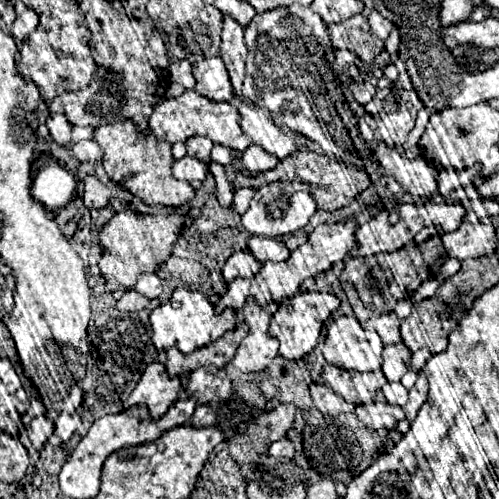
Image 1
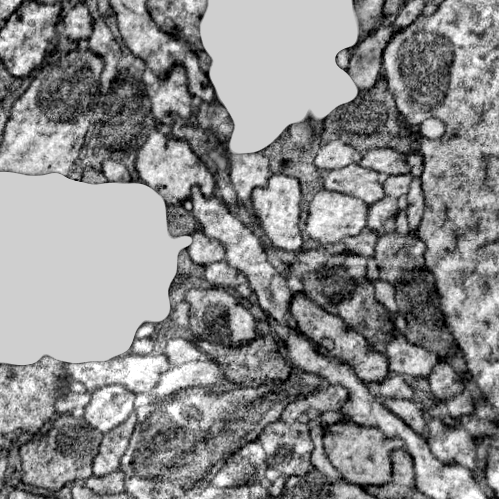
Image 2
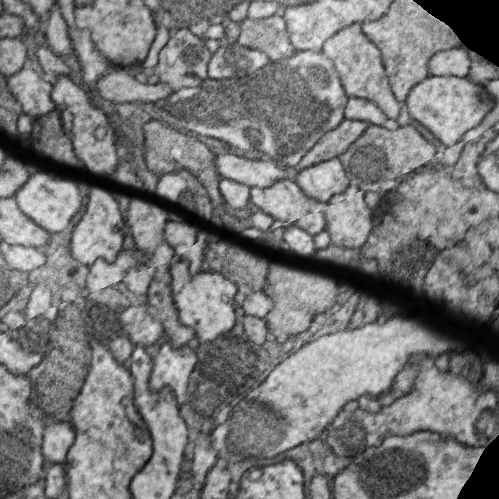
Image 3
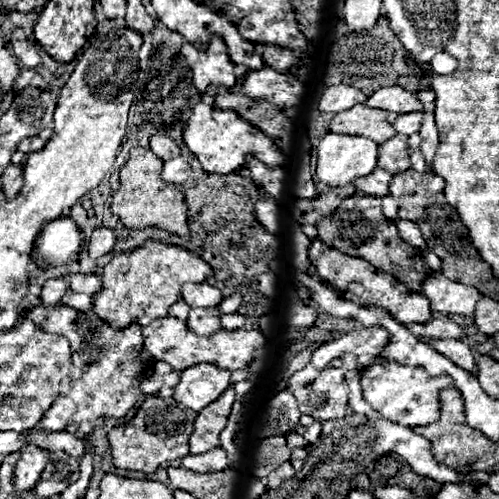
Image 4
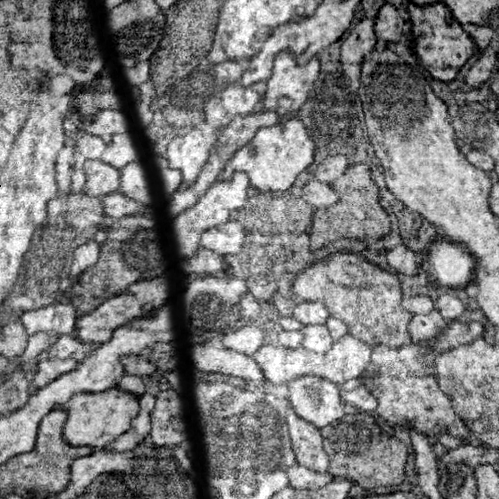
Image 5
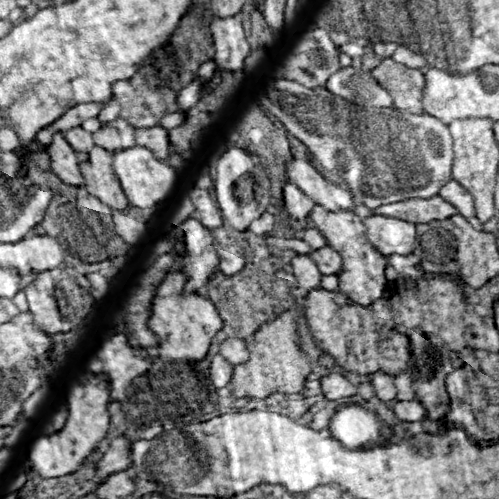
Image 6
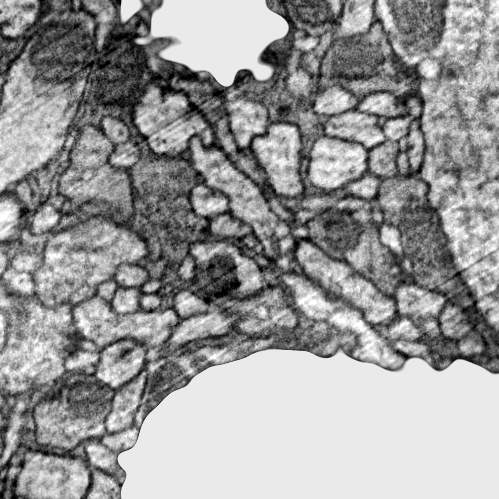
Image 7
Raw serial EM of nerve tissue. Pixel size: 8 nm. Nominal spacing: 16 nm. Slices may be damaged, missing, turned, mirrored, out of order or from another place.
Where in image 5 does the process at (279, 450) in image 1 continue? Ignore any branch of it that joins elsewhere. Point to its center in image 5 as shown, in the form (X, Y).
(137, 74)

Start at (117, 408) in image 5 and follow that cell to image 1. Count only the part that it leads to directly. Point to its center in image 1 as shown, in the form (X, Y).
(456, 137)

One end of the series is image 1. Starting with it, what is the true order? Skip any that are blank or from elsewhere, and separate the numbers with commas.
1, 3, 6, 4, 2, 7, 5

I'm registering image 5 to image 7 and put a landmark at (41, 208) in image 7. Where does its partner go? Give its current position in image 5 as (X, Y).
(407, 249)

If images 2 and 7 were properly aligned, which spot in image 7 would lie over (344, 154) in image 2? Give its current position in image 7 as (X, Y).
(342, 100)

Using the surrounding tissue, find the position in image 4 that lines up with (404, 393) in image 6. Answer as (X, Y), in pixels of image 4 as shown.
(71, 296)

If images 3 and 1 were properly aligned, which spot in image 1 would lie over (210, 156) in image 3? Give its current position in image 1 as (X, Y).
(301, 155)

